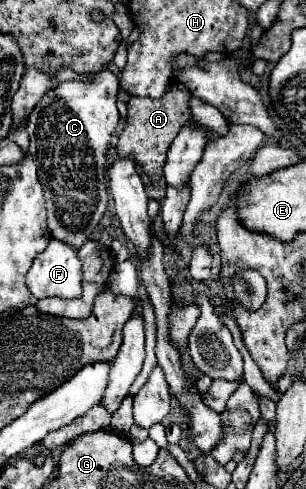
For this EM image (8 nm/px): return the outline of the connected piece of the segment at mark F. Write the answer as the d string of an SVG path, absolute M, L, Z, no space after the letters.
M52 239L42 251L28 275L26 285L36 299L44 297L62 297L74 299L82 293L82 265L76 255L76 249Z

